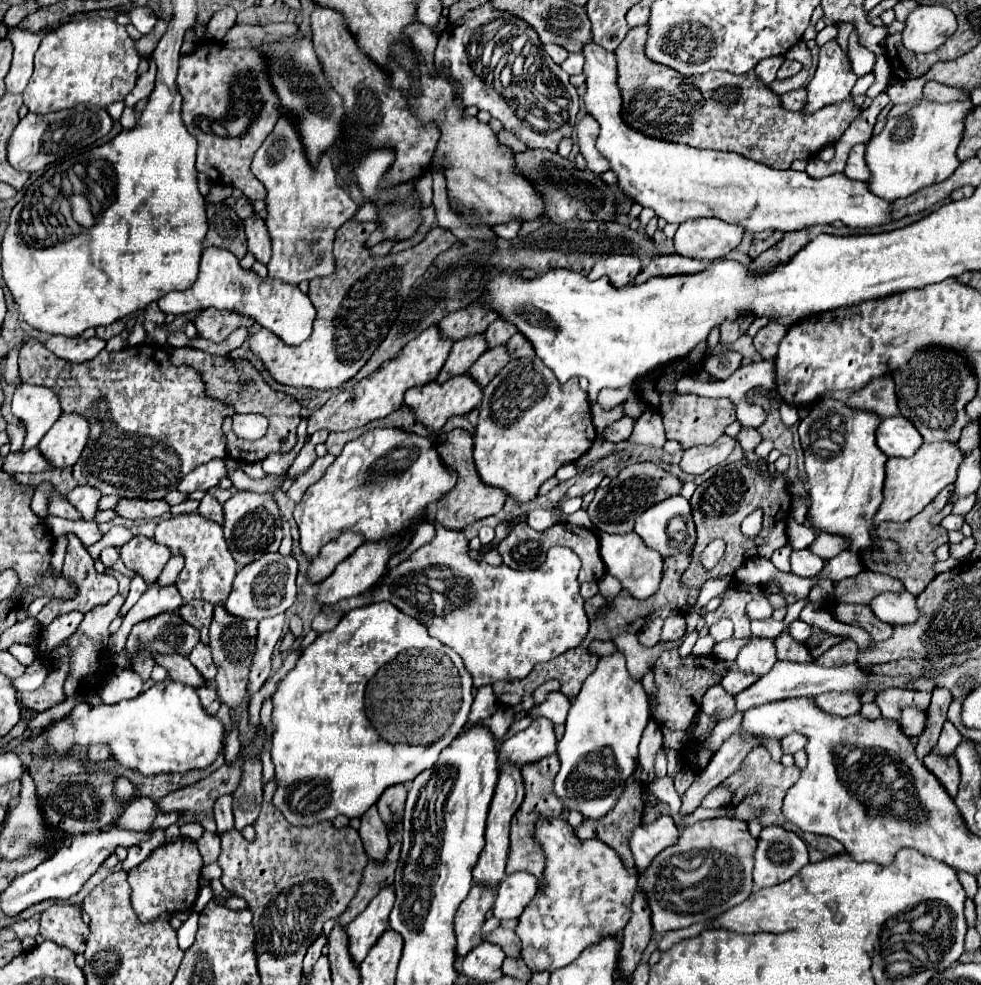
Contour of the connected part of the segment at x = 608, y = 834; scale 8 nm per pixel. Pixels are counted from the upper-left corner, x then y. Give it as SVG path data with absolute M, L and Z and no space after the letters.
M640 768L628 778L626 792L618 798L614 810L604 814L598 820L582 820L580 828L576 828L576 836L580 840L602 840L610 848L614 848L626 866L634 866L630 858L630 834L632 828L640 824L642 818L642 782L640 782Z

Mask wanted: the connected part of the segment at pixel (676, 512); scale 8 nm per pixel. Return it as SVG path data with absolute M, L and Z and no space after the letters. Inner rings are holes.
M670 496L662 502L650 506L636 518L634 532L646 542L646 546L650 546L652 550L658 550L662 556L676 556L682 550L688 550L692 544L690 536L694 536L690 502L682 496ZM672 518L682 518L686 524L686 530L684 530L686 538L684 538L682 546L676 546L672 542L672 538L668 536L668 524Z

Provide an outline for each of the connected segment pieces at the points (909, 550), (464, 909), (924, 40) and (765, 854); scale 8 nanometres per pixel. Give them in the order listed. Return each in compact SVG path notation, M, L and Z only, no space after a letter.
M954 484L946 486L946 488L944 488L920 514L916 514L910 522L904 522L904 524L890 522L890 524L878 526L878 528L872 532L874 548L876 548L876 540L878 540L878 538L880 538L880 540L894 540L894 542L900 546L900 558L898 558L896 562L888 562L888 564L884 564L884 562L880 562L880 560L872 560L872 558L862 558L864 568L866 568L866 570L872 570L872 572L888 574L888 576L892 576L892 578L900 578L900 582L904 584L904 588L906 588L908 592L912 592L914 596L918 596L918 594L928 586L928 582L936 576L934 570L932 570L932 566L934 566L934 562L936 562L934 550L936 550L938 546L942 546L942 544L948 544L948 532L946 532L944 528L940 528L940 526L932 528L932 526L930 526L930 518L946 506L948 496L950 496L952 490L954 490Z
M474 884L466 900L460 904L454 916L454 934L456 934L456 960L464 958L474 946L482 942L482 924L486 912L492 908L496 898L494 888Z
M918 6L904 22L902 44L912 52L934 52L954 30L956 18L946 6Z
M768 826L760 832L754 866L754 886L774 886L790 880L808 864L808 848L794 832Z

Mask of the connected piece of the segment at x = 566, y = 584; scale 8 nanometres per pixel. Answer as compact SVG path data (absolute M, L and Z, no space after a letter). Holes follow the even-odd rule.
M436 526L436 536L412 552L396 568L388 570L370 592L346 598L334 608L348 612L350 608L362 608L382 600L392 602L404 614L420 620L432 638L460 654L464 668L474 678L476 688L498 680L524 678L536 664L548 662L582 642L588 630L588 618L578 584L580 562L570 548L550 548L546 562L540 568L524 572L512 570L504 564L490 566L486 562L476 562L468 556L468 552L468 540L462 532ZM432 570L446 570L456 578L466 580L468 600L440 616L424 612L424 608L418 606L416 592L420 576L428 580Z

